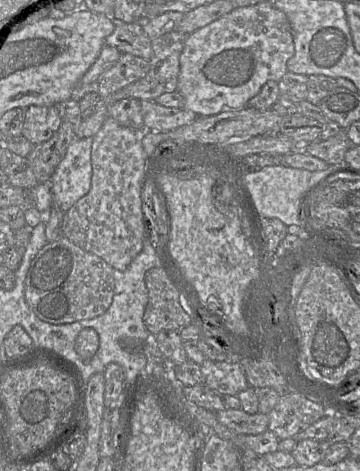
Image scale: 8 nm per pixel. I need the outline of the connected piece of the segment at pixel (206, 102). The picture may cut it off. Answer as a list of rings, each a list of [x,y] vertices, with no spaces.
[[[263,1],[251,6],[234,8],[223,17],[209,23],[208,25],[195,30],[187,35],[183,50],[180,55],[180,72],[177,83],[177,90],[184,98],[184,107],[193,111],[198,116],[216,115],[223,111],[240,110],[246,103],[254,97],[269,80],[279,82],[286,74],[287,62],[294,55],[294,40],[290,22],[284,12],[274,6],[273,1]]]

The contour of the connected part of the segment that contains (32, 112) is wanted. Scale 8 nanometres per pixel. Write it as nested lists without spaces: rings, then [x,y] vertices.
[[[57,105],[29,106],[25,109],[22,136],[34,146],[50,140],[63,123]]]

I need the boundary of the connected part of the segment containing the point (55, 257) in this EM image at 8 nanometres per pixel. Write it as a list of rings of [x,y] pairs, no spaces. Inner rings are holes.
[[[65,236],[47,243],[32,260],[25,278],[24,297],[33,313],[50,324],[67,324],[104,314],[114,296],[114,269],[103,259],[75,245]]]

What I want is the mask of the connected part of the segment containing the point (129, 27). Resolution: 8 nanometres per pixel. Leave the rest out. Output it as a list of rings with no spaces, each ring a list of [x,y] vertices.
[[[140,21],[115,23],[113,32],[105,39],[105,45],[145,60],[152,57],[152,43],[144,33]]]

